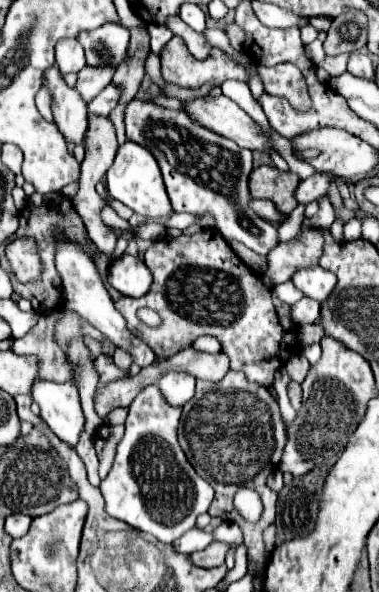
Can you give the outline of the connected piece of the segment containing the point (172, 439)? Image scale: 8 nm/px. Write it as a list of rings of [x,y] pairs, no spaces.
[[[158,386],[142,390],[128,406],[126,434],[118,444],[112,470],[100,482],[108,516],[148,532],[166,544],[192,530],[196,518],[208,510],[214,498],[212,486],[194,472],[178,444],[180,412],[180,408],[170,406],[162,398]]]

